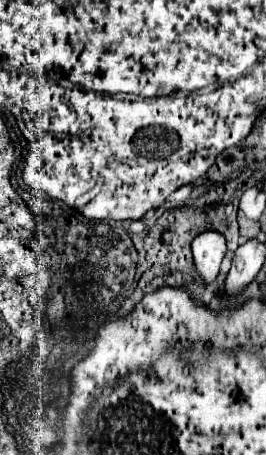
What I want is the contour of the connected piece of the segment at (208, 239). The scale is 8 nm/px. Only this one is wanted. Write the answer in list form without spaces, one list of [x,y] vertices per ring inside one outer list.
[[[214,230],[202,232],[192,242],[192,254],[196,274],[202,278],[202,282],[210,284],[216,280],[220,272],[220,262],[226,254],[226,240],[222,234]]]

